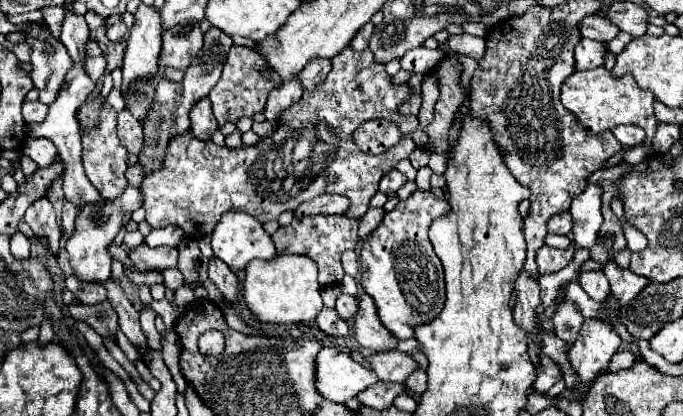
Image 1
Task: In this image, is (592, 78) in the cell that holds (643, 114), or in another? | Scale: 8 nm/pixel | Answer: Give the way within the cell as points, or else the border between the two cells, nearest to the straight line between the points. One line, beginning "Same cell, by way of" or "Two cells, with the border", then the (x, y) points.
Same cell, by way of (595, 90)

